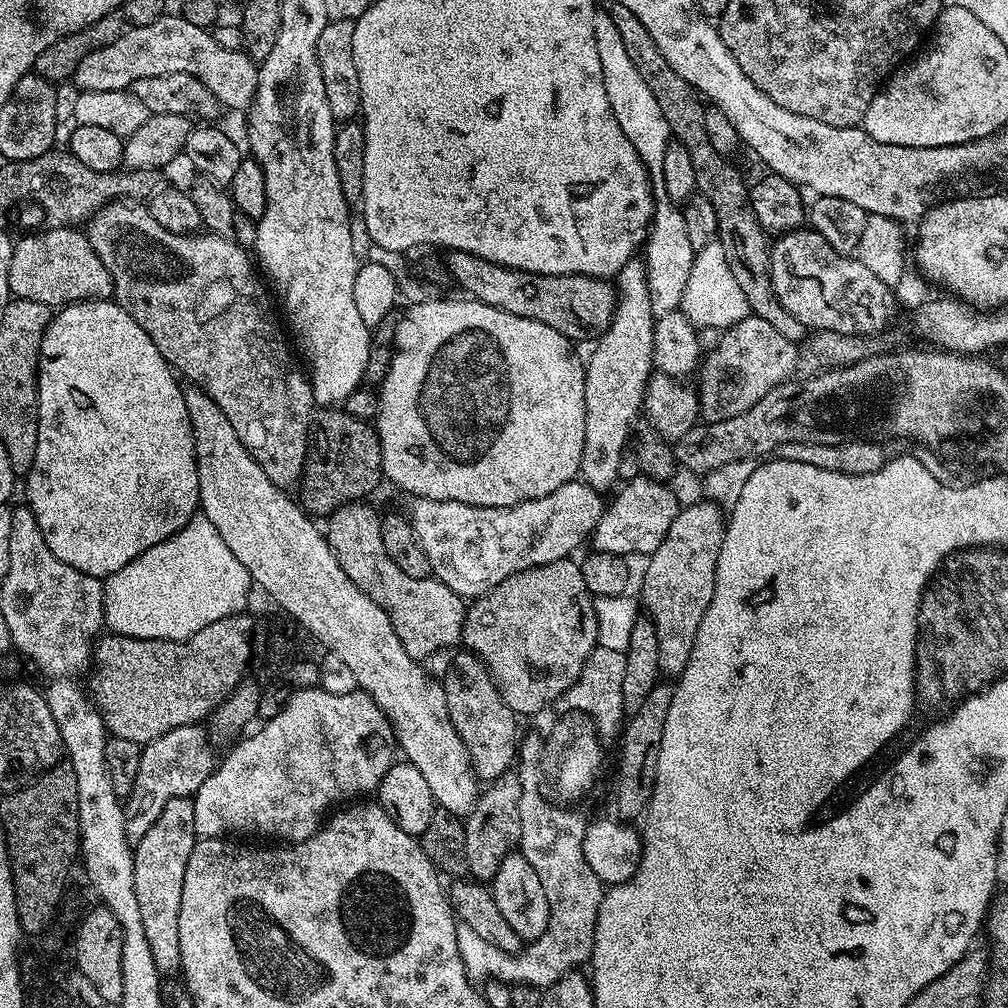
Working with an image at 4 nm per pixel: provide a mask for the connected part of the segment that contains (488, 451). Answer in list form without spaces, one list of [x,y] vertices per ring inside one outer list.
[[[433,298],[422,302],[421,304],[413,304],[407,310],[408,313],[394,324],[394,351],[392,361],[388,367],[388,372],[384,379],[378,385],[380,394],[380,406],[376,410],[374,417],[374,427],[380,445],[382,446],[382,466],[384,467],[382,476],[385,481],[388,480],[392,484],[397,484],[404,492],[409,492],[409,497],[415,498],[434,498],[435,500],[449,500],[450,502],[462,502],[463,504],[473,504],[479,508],[509,508],[515,504],[521,504],[527,500],[537,500],[546,494],[550,494],[554,490],[558,490],[558,486],[569,484],[570,481],[577,479],[580,470],[580,459],[582,458],[582,446],[584,445],[584,370],[585,365],[582,360],[576,357],[573,341],[567,340],[562,334],[558,334],[558,330],[554,330],[550,326],[542,326],[542,322],[534,322],[530,318],[518,318],[514,314],[506,314],[502,310],[498,310],[494,306],[486,306],[482,302],[471,298],[460,298],[464,300],[439,300]]]

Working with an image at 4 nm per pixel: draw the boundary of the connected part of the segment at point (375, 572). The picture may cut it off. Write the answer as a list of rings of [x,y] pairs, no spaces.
[[[368,502],[343,504],[338,510],[331,512],[326,523],[328,545],[332,547],[342,570],[346,570],[346,578],[350,578],[350,582],[354,582],[354,586],[358,586],[362,594],[378,602],[378,606],[382,606],[386,614],[390,614],[390,622],[402,646],[406,646],[406,654],[410,654],[410,658],[424,662],[427,661],[427,656],[434,655],[440,647],[448,648],[451,644],[461,643],[464,634],[465,597],[454,594],[450,586],[446,586],[438,578],[410,578],[404,571],[398,570],[398,566],[394,566],[390,554],[386,554],[386,546],[382,546],[382,516],[379,511],[376,513]]]

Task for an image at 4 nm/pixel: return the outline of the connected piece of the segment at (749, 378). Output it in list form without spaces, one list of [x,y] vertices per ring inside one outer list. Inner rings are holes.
[[[749,314],[737,324],[719,333],[715,344],[718,350],[710,350],[703,357],[699,369],[700,415],[707,423],[722,422],[726,418],[735,418],[745,410],[750,410],[754,402],[766,398],[770,390],[793,379],[792,371],[796,368],[797,345],[790,338],[782,338],[766,318]],[[718,352],[720,356],[715,356]]]

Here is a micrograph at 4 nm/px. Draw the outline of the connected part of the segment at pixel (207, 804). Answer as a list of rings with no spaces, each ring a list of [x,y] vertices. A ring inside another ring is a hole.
[[[318,686],[315,688],[307,688],[301,692],[292,692],[289,700],[285,702],[284,709],[276,712],[249,740],[241,742],[237,748],[232,748],[228,752],[228,757],[221,759],[218,766],[210,774],[210,778],[206,778],[206,782],[202,782],[202,786],[197,790],[195,796],[191,797],[194,806],[194,830],[197,837],[200,838],[220,838],[225,834],[236,834],[232,832],[250,832],[252,834],[264,834],[266,836],[277,836],[280,842],[295,842],[297,840],[305,840],[316,833],[316,829],[321,827],[322,815],[331,804],[336,804],[344,800],[351,801],[355,799],[359,792],[375,793],[380,787],[382,778],[391,770],[394,757],[397,755],[398,745],[396,743],[396,733],[392,730],[392,724],[386,718],[386,714],[372,700],[371,696],[363,690],[357,690],[350,694],[326,694],[326,690],[322,690]]]

